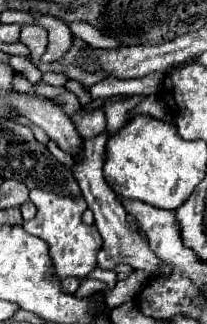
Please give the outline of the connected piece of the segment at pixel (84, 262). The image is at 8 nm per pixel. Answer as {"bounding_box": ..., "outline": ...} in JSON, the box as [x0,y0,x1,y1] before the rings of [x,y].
{"bounding_box":[23,189,101,281],"outline":[[[41,189],[29,191],[31,201],[37,207],[37,215],[31,221],[25,221],[23,227],[27,233],[41,237],[49,245],[49,257],[53,261],[53,273],[59,281],[67,277],[85,277],[97,267],[97,251],[101,249],[101,235],[95,225],[85,225],[81,221],[83,211],[87,209],[85,199],[75,199],[69,195],[55,195]]]}

